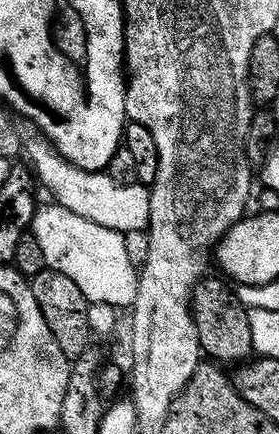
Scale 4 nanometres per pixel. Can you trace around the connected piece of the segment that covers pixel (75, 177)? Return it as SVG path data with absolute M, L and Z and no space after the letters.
M22 124L17 127L18 137L22 139L21 153L26 154L25 161L32 167L35 179L51 194L59 206L76 212L104 228L118 230L121 234L133 235L133 230L145 231L150 225L150 190L137 181L125 186L101 170L81 170L47 140L37 126Z

